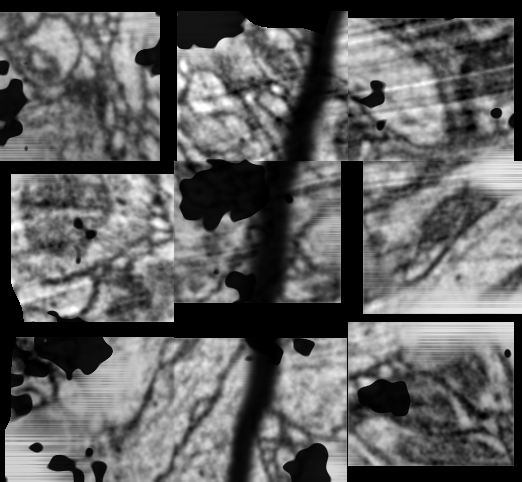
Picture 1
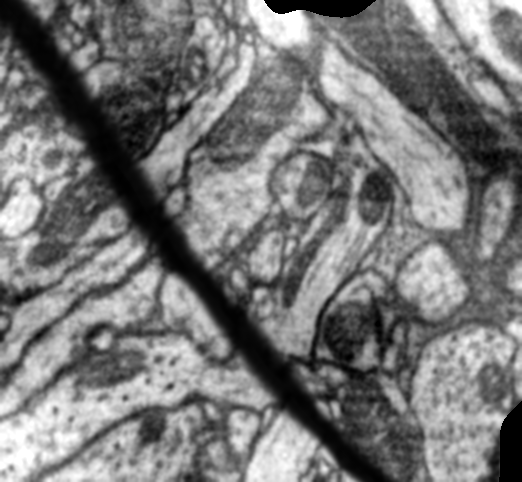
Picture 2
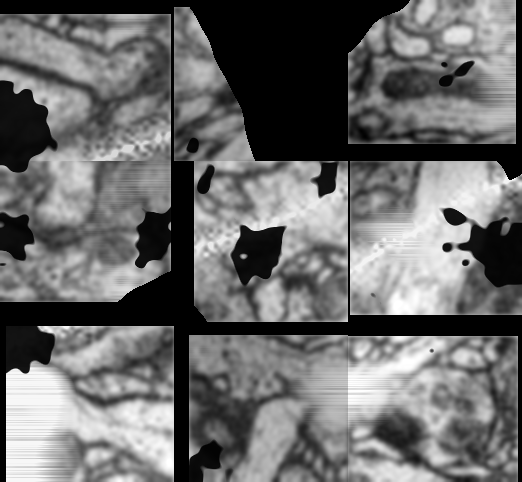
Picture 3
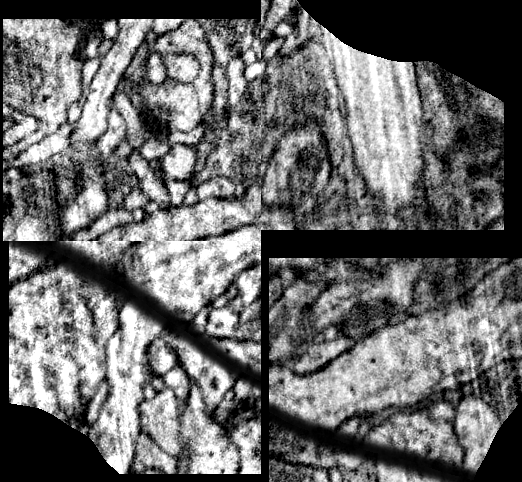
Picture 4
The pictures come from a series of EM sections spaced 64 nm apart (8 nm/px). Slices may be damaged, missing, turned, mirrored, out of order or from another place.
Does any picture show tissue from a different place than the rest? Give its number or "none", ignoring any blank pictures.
none

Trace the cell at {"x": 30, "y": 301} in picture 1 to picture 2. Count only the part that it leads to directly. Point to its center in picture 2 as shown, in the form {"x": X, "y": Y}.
{"x": 21, "y": 211}

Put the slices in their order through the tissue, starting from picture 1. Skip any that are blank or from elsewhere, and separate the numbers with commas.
1, 4, 3, 2

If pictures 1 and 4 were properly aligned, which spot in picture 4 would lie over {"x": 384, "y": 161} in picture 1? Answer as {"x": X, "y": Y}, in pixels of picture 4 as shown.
{"x": 302, "y": 206}

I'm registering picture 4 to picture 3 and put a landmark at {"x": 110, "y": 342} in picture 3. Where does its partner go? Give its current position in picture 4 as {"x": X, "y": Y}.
{"x": 304, "y": 320}

